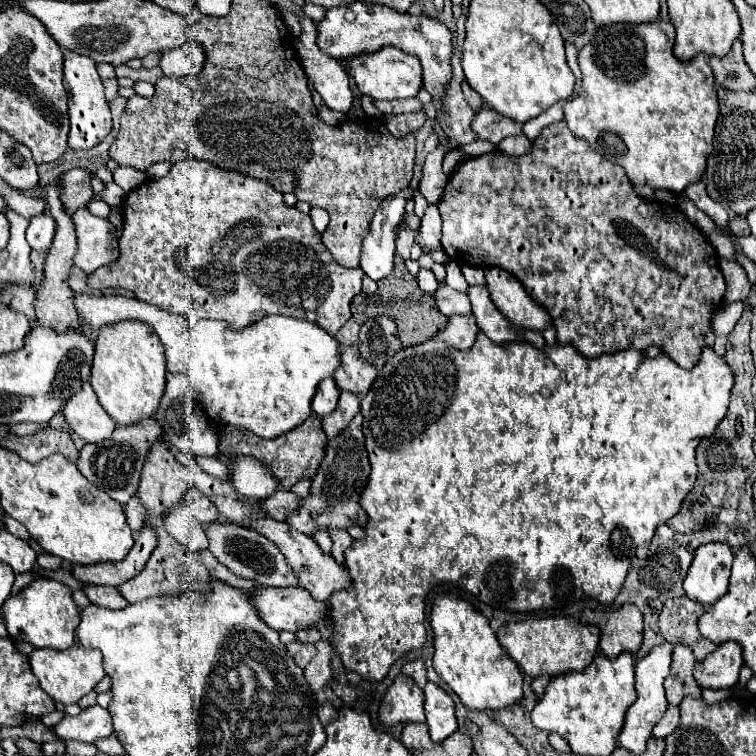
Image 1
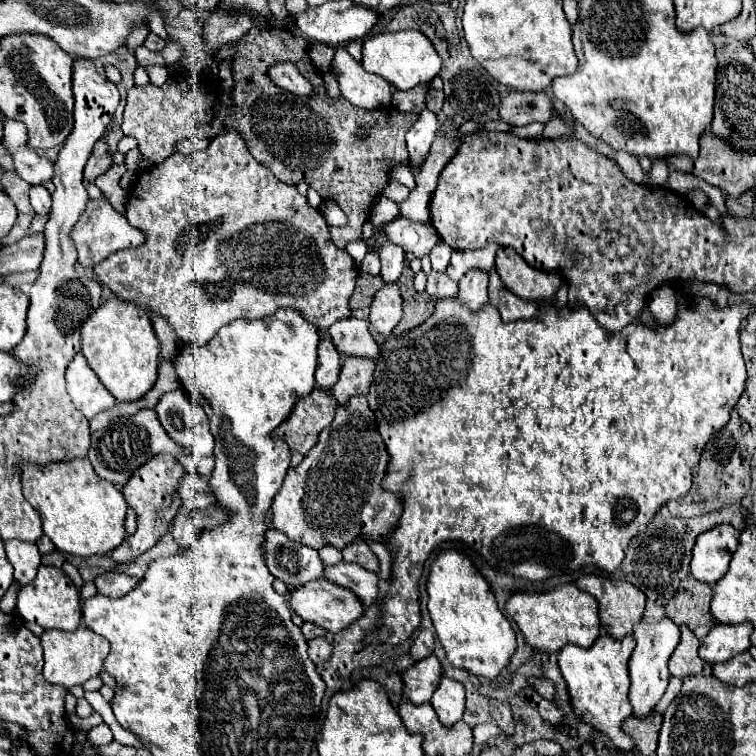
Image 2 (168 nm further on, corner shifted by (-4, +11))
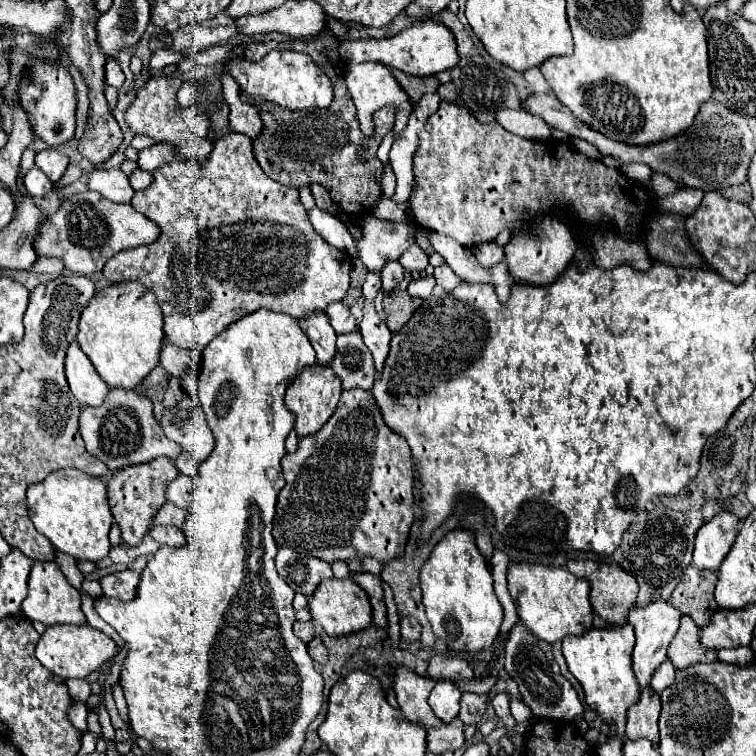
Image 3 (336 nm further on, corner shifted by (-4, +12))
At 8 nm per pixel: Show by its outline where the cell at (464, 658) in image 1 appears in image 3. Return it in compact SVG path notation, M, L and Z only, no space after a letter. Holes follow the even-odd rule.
M456 528L430 552L420 570L422 604L436 638L456 652L478 652L496 642L502 624L502 606L494 594L494 580L486 558L478 552L474 532Z

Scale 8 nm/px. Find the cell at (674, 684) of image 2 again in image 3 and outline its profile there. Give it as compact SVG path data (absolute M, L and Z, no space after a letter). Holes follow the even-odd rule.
M664 660L664 664L660 664L660 666L656 668L656 672L652 674L650 686L652 686L656 692L662 692L664 688L668 688L668 686L674 684L674 680L676 680L674 674L676 674L674 664L672 664L670 660Z

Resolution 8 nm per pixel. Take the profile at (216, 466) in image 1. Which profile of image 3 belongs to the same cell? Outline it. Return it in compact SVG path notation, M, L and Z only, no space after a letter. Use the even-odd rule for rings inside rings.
M182 452L176 460L176 468L182 472L182 474L188 474L190 478L196 478L196 472L198 472L198 462L192 460L192 456L188 456L188 452Z

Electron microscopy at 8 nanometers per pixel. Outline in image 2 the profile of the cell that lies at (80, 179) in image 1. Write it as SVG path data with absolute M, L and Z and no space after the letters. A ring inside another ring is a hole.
M104 139L96 141L92 153L90 153L90 159L84 167L84 183L92 183L98 175L102 175L108 167L112 165L110 161L110 155L108 155L108 147L104 145Z

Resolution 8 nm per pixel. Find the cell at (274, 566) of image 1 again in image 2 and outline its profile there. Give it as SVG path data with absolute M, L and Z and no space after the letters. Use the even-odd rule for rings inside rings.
M274 527L264 533L260 549L266 557L266 567L270 573L276 579L282 579L288 587L300 587L322 577L324 563L318 557L318 551L290 541L282 531Z

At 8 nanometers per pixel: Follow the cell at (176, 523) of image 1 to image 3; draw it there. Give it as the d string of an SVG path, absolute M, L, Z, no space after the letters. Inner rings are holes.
M176 526L152 528L150 534L152 534L152 538L154 538L156 542L160 542L162 546L182 546L182 544L186 542L184 528L176 528Z

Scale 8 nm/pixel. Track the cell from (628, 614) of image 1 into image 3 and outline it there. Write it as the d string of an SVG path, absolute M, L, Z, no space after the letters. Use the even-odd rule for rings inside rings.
M570 560L568 570L572 574L584 574L584 578L590 582L592 586L590 604L600 618L604 618L606 622L614 626L620 626L626 622L628 610L634 606L636 594L638 594L638 584L632 574L628 574L626 570L622 570L616 564L602 564L602 562L592 562L592 560Z

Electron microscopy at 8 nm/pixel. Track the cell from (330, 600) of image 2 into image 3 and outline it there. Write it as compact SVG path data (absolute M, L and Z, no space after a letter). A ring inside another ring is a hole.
M352 578L324 580L320 588L314 592L314 596L310 598L308 608L312 618L324 628L328 636L346 636L352 632L366 630L372 624L372 606L370 606L368 594Z

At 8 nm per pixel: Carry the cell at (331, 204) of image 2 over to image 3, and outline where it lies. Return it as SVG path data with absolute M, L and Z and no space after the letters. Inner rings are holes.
M414 244L408 252L404 252L402 266L408 272L424 272L424 268L428 266L428 256L424 254L424 250L418 244Z

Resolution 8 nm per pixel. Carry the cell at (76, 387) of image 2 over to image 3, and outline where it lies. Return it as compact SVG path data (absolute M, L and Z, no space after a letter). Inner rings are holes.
M72 342L66 350L66 378L72 394L80 400L82 406L100 406L104 402L108 384L100 378L78 342Z

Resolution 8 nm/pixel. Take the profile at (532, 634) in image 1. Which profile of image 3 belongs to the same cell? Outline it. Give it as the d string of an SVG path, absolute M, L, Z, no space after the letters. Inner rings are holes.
M510 562L508 566L508 590L518 606L518 618L524 620L528 630L538 638L554 644L568 634L580 636L592 628L590 584L566 570L566 566L544 566L530 562Z

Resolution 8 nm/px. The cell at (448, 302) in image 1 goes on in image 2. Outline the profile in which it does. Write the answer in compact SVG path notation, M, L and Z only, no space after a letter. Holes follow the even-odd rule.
M432 271L428 275L428 285L426 285L426 293L434 299L448 299L448 297L456 297L458 293L458 283L454 283L446 273L438 273Z

